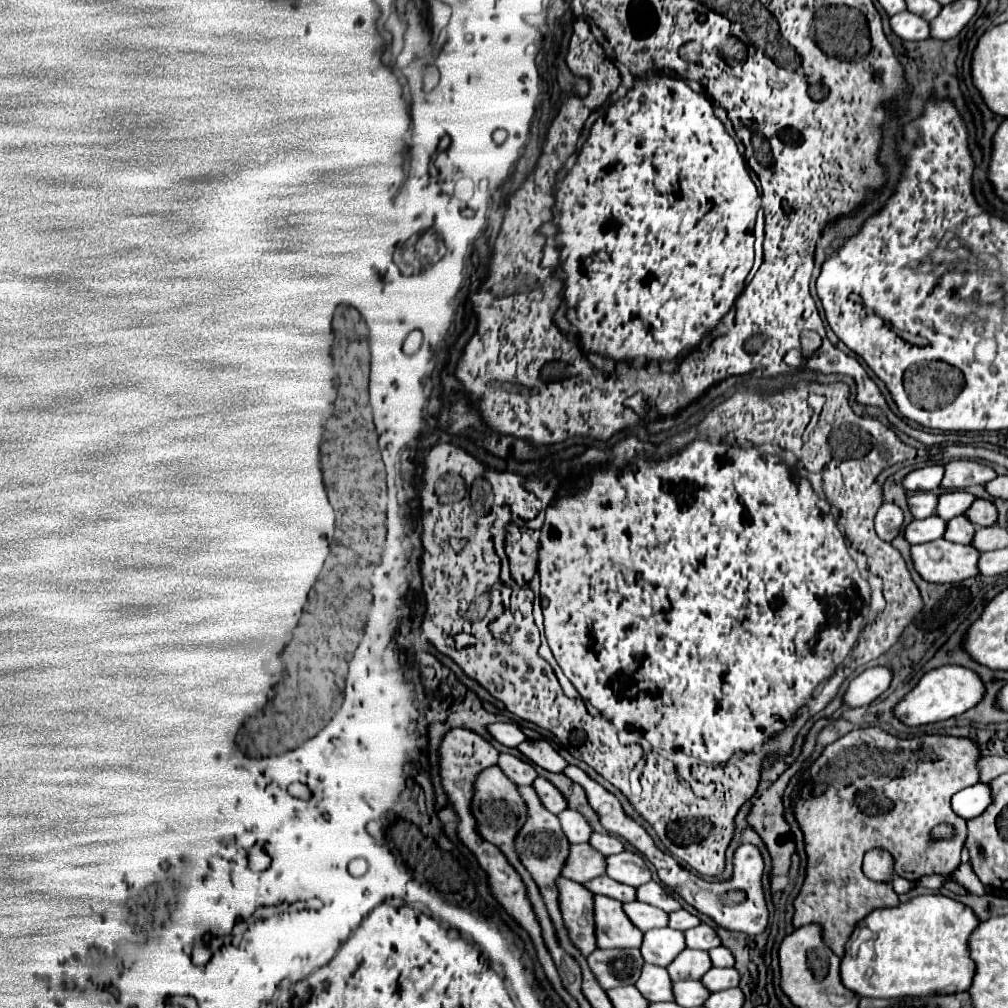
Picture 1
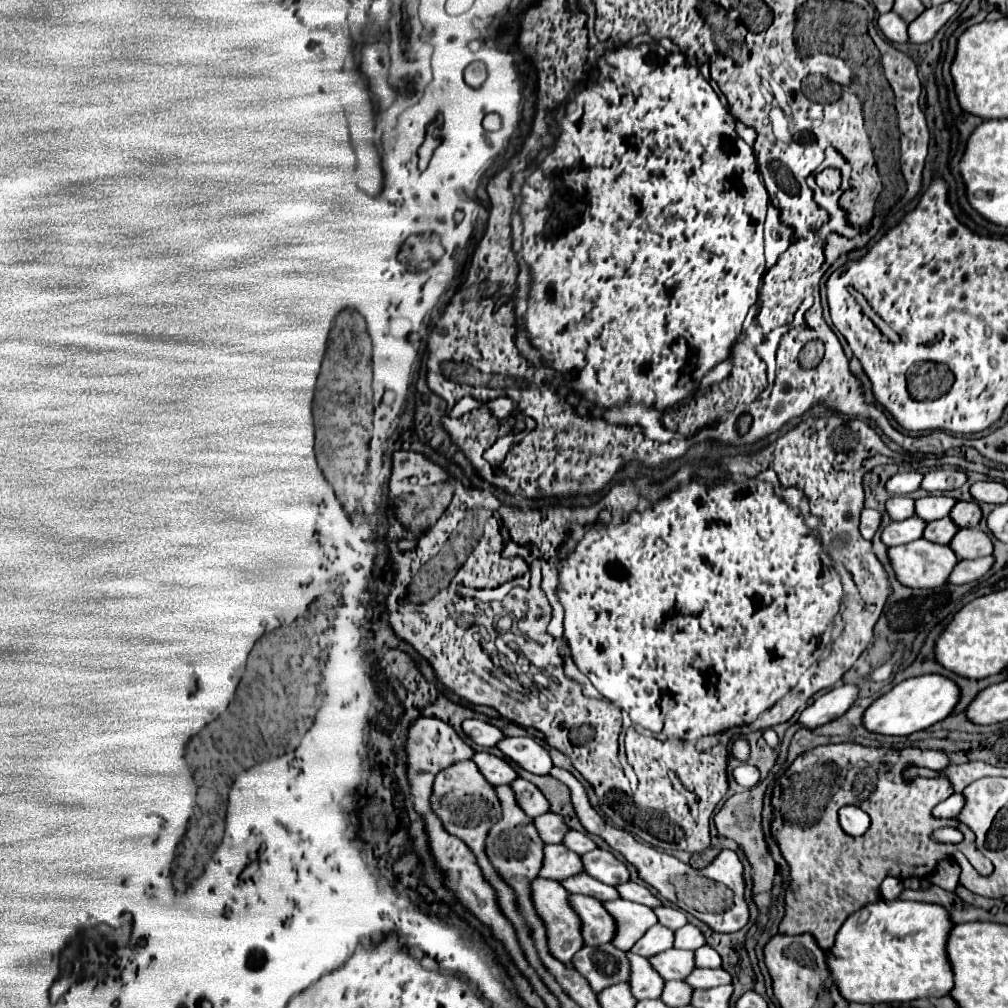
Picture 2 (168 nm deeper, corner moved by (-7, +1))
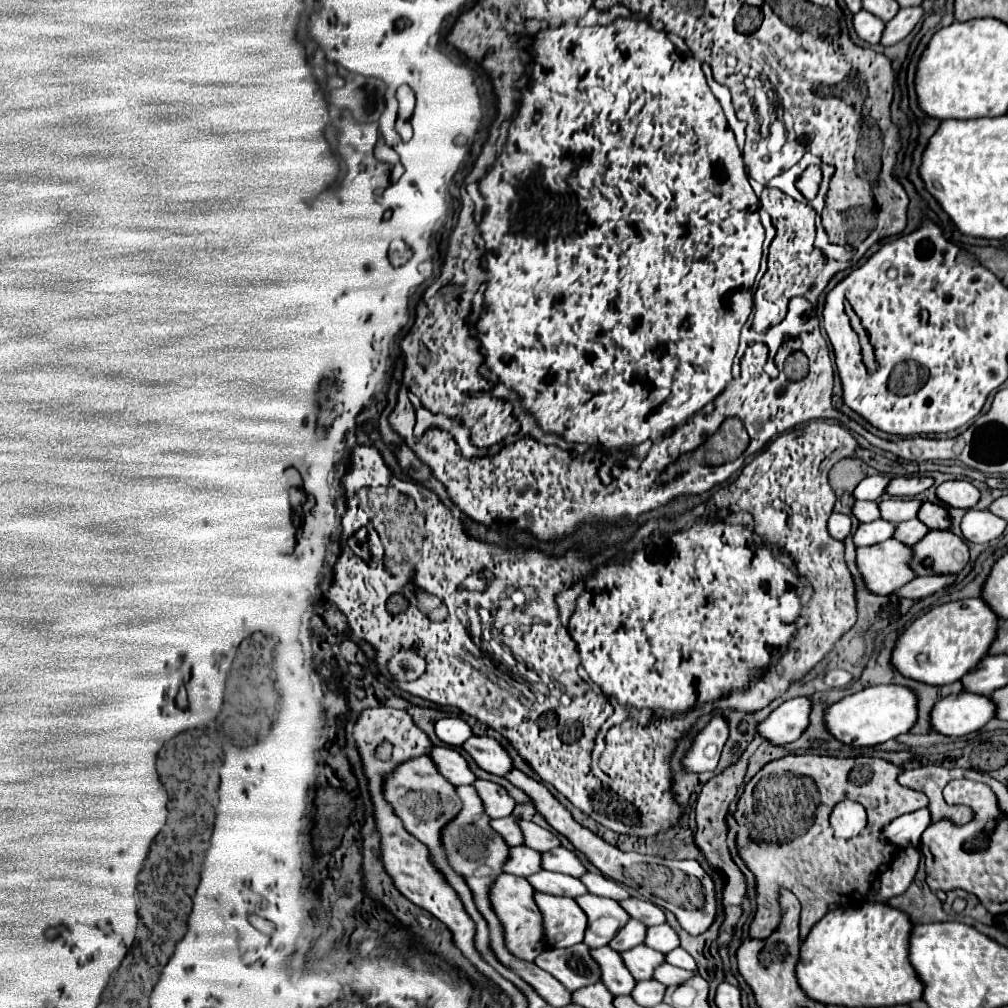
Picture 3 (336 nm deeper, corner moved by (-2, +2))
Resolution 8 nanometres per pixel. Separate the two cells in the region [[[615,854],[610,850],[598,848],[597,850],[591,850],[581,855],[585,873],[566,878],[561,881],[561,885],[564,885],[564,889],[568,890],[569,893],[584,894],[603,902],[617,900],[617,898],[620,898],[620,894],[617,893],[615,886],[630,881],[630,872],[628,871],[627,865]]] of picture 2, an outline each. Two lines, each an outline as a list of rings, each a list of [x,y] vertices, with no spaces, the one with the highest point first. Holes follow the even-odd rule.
[[[598,848],[581,855],[585,873],[597,878],[599,882],[612,886],[630,881],[627,865],[615,854],[610,850]]]
[[[586,873],[566,878],[561,881],[561,885],[564,885],[564,889],[568,890],[569,893],[584,894],[603,902],[620,898],[620,894],[617,893],[615,886],[599,882],[597,878],[592,878],[592,876]]]

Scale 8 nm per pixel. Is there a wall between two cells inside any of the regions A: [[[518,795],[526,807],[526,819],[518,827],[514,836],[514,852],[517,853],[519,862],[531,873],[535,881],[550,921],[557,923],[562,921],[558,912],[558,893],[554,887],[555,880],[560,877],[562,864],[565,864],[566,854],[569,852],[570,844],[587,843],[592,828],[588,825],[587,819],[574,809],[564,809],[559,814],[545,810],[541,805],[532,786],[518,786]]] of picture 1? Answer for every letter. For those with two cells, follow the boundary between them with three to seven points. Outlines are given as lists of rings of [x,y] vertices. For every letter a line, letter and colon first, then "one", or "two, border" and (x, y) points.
A: two, border (556, 814), (561, 834), (570, 843)

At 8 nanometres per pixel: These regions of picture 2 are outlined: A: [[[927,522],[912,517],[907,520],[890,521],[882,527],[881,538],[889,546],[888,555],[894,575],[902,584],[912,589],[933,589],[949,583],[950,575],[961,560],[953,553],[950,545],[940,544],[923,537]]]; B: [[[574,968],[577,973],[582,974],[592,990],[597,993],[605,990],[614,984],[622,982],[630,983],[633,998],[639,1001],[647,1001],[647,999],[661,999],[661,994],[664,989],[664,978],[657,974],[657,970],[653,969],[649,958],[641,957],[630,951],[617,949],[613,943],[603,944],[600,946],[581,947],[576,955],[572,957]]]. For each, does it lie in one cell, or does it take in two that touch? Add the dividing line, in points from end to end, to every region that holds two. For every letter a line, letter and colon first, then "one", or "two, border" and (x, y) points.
A: two, border (923, 537), (906, 543), (889, 547)
B: two, border (627, 951), (628, 964), (631, 971), (629, 982)

